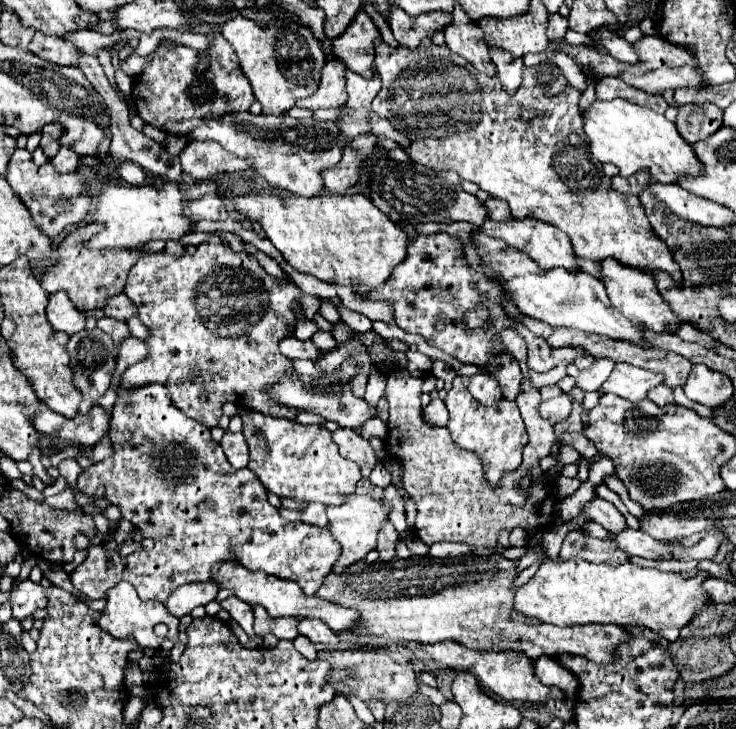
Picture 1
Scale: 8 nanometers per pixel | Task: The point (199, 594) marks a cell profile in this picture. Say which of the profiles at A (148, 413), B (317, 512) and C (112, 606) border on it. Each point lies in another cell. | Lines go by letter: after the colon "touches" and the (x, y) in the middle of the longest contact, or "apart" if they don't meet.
A: touches (183, 584)
B: apart
C: touches (169, 612)

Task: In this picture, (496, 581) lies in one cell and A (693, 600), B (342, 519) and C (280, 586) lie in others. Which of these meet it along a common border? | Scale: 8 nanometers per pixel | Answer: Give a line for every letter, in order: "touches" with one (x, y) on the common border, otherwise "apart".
A: touches (582, 624)
B: touches (347, 567)
C: touches (343, 607)

